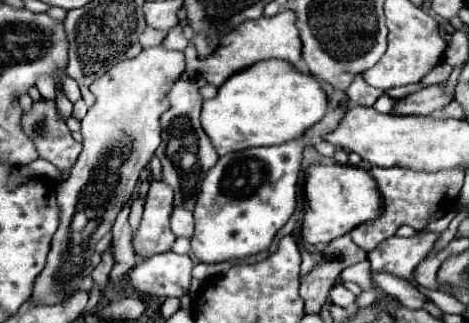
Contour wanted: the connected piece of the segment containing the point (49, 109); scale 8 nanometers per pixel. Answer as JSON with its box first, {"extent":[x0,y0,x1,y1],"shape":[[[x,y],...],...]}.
{"extent":[23,103,81,171],"shape":[[[33,103],[33,111],[23,115],[23,129],[33,139],[41,159],[53,163],[59,171],[67,171],[75,165],[81,143],[73,141],[65,121],[57,115],[55,103]]]}

